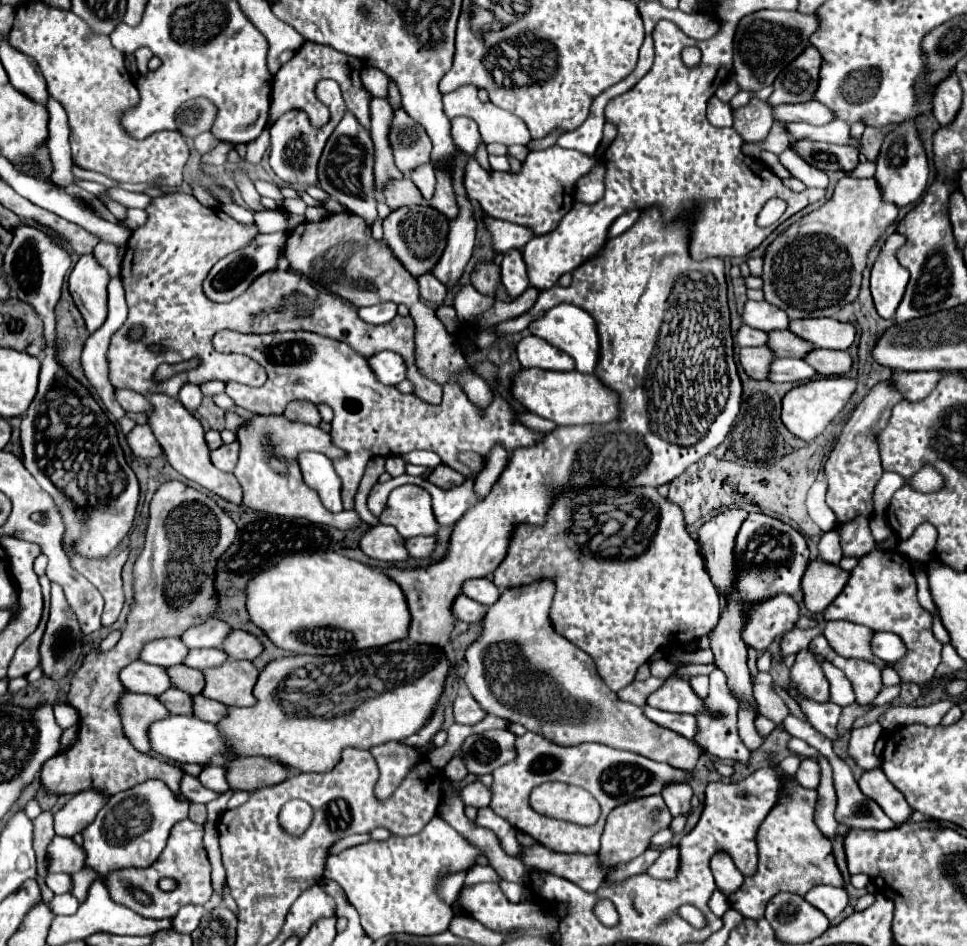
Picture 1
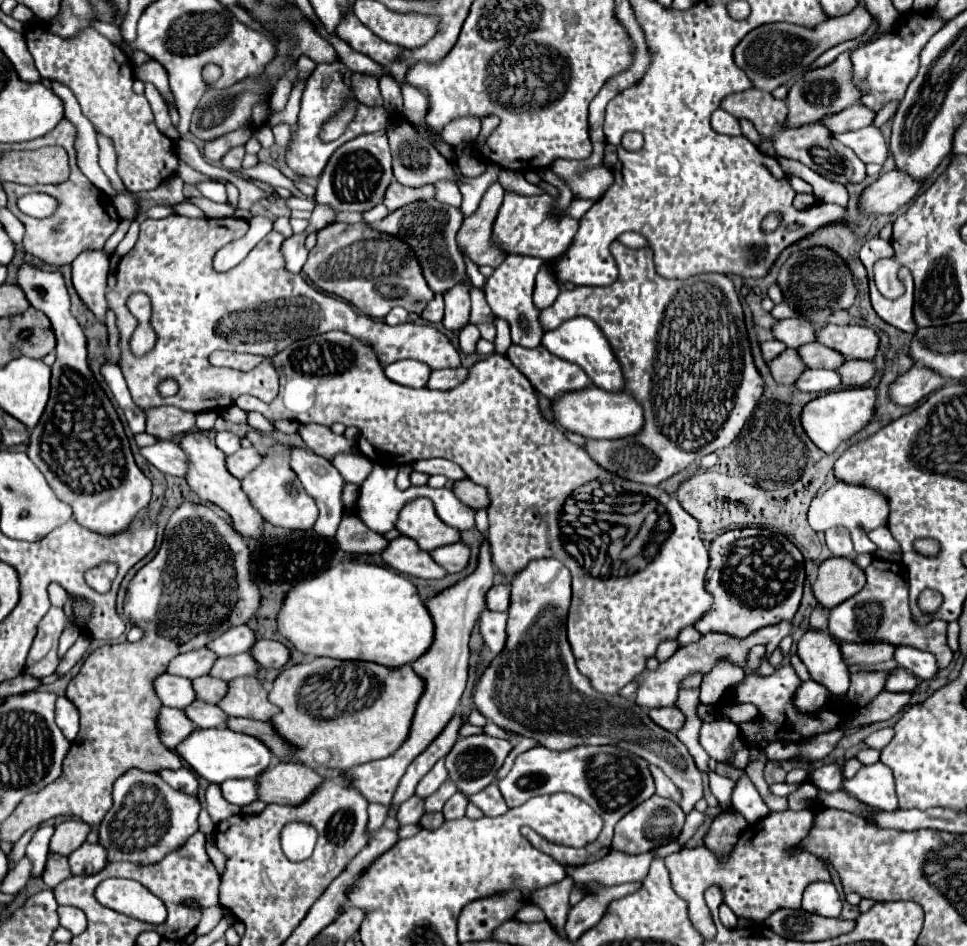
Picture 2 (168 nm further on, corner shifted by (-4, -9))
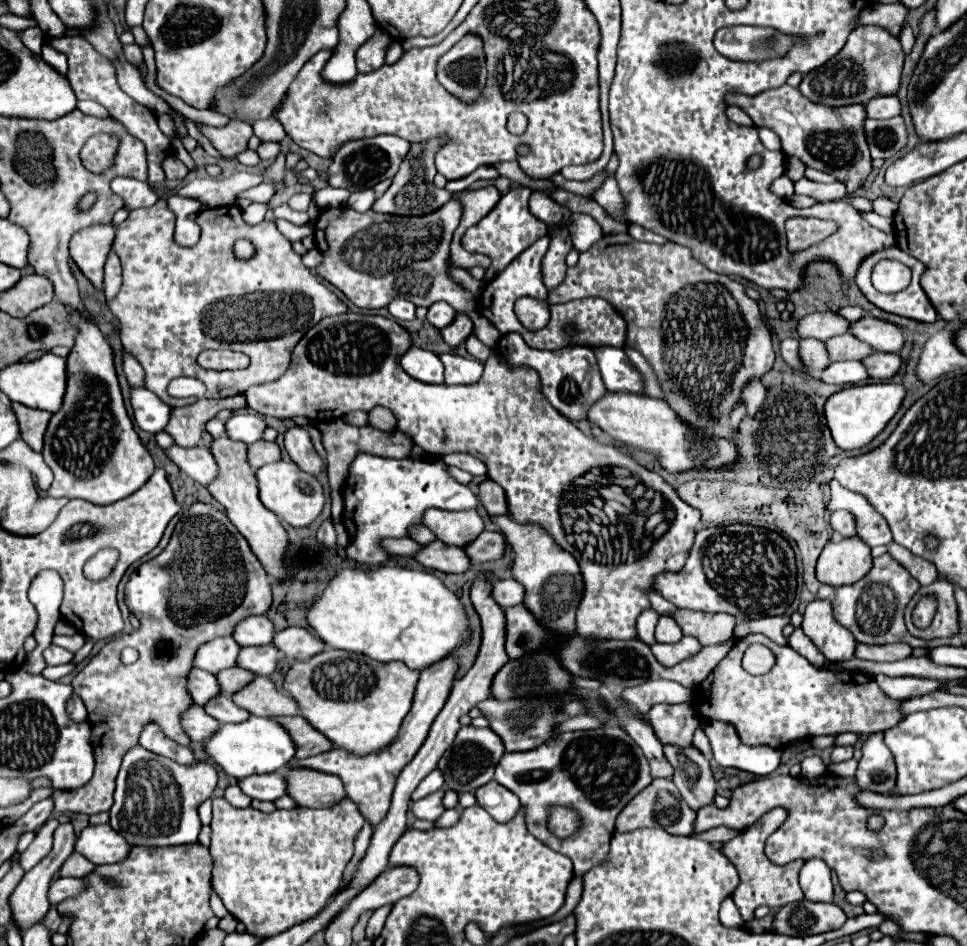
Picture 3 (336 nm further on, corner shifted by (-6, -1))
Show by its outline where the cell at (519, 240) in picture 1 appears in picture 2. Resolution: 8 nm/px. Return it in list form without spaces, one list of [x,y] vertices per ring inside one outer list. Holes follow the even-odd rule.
[[[500,182],[490,184],[486,194],[482,196],[482,202],[478,210],[468,216],[458,230],[458,246],[470,256],[470,260],[478,266],[500,266],[502,260],[508,256],[498,248],[498,244],[492,242],[492,226],[498,214],[498,204],[502,204],[504,188]]]

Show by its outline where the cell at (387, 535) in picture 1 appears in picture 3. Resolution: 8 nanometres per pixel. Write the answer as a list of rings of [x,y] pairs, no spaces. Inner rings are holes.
[[[440,540],[424,546],[424,550],[416,554],[416,560],[426,568],[440,570],[440,572],[452,572],[452,574],[462,574],[470,566],[470,560],[464,548],[448,546]]]

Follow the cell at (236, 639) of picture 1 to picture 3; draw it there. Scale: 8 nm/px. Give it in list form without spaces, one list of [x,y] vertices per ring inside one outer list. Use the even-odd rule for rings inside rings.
[[[286,628],[274,636],[276,648],[286,654],[286,656],[298,656],[298,660],[310,660],[318,652],[326,648],[326,644],[316,638],[310,630],[306,628]]]

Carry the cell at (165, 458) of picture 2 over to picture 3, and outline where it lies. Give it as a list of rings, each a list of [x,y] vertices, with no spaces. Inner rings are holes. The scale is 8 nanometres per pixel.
[[[172,446],[166,450],[166,454],[174,464],[180,466],[182,472],[186,472],[192,480],[200,482],[202,486],[208,486],[218,476],[216,458],[204,446],[198,446],[198,448]]]

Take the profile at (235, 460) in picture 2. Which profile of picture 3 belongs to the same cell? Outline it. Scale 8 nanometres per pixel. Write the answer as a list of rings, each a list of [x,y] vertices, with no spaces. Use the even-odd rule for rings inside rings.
[[[258,440],[248,446],[248,462],[252,464],[252,468],[260,468],[264,464],[278,462],[278,460],[280,460],[280,448],[276,442]]]

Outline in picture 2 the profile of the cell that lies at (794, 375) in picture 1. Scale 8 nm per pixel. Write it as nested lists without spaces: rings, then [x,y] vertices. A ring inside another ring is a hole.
[[[806,368],[806,372],[802,372],[802,376],[796,380],[796,386],[802,392],[832,392],[836,388],[840,388],[840,376],[836,370],[812,370]]]

